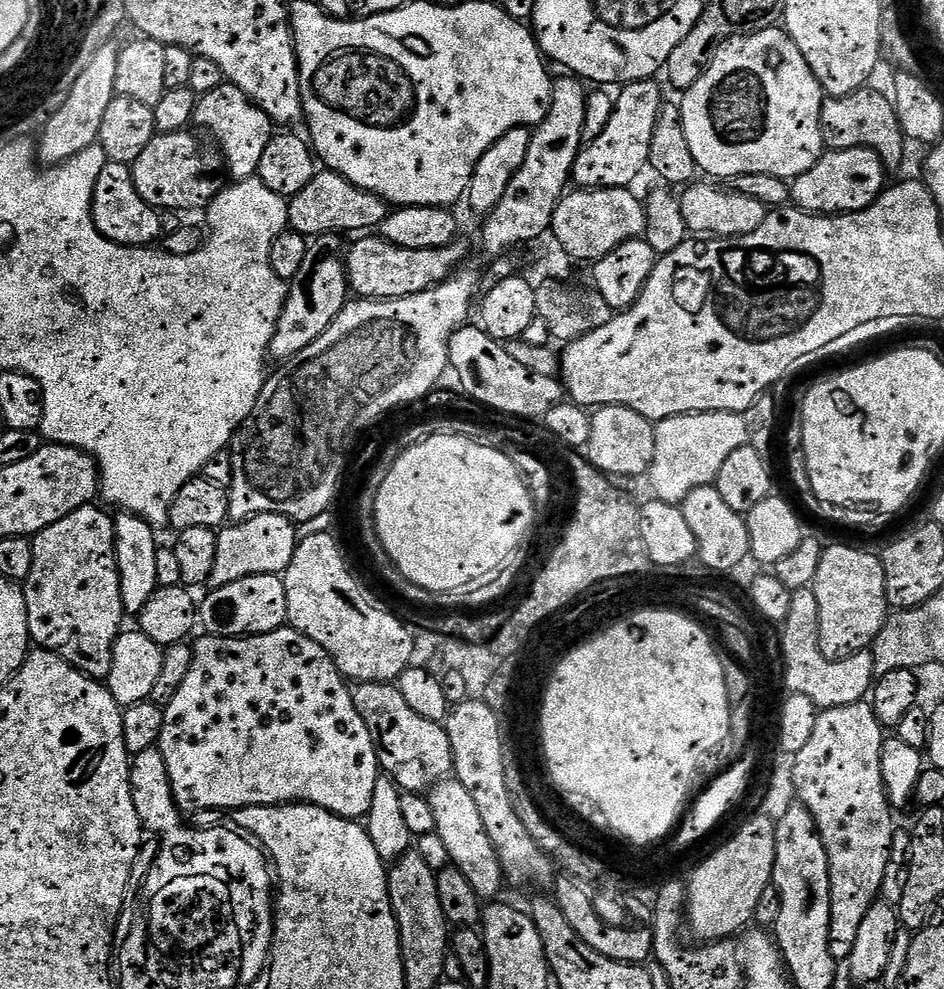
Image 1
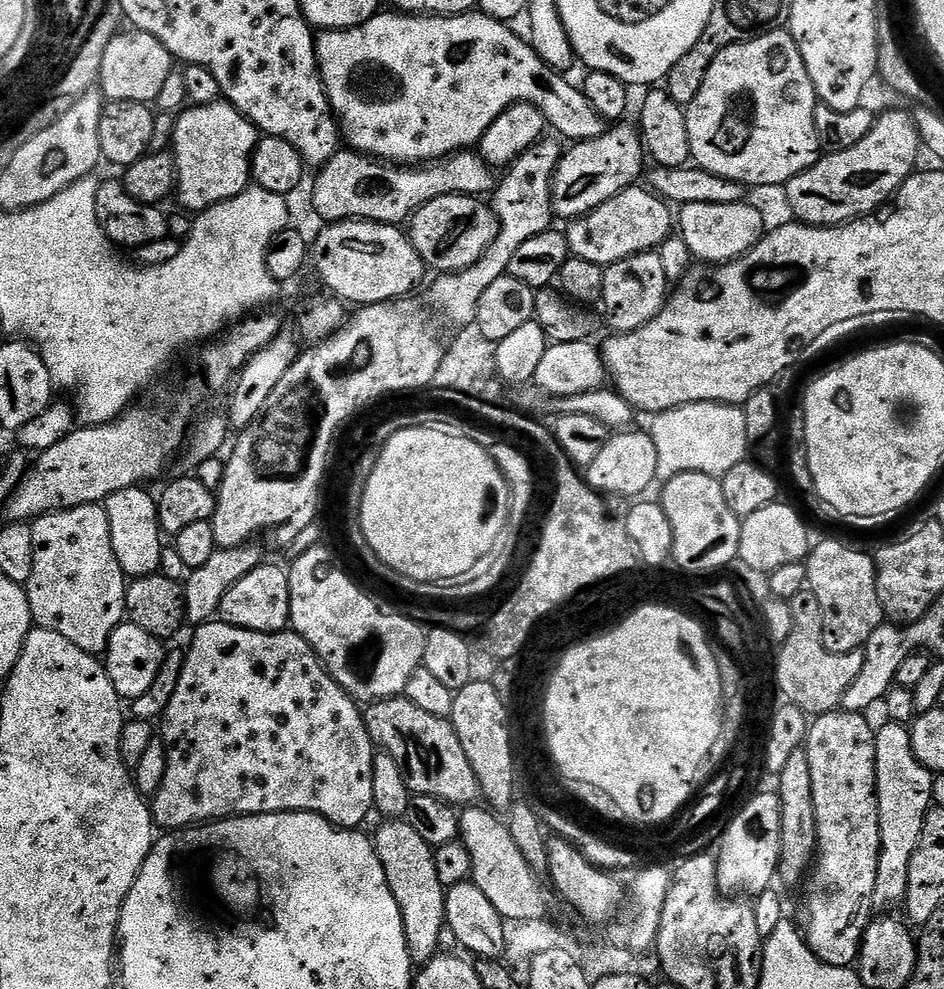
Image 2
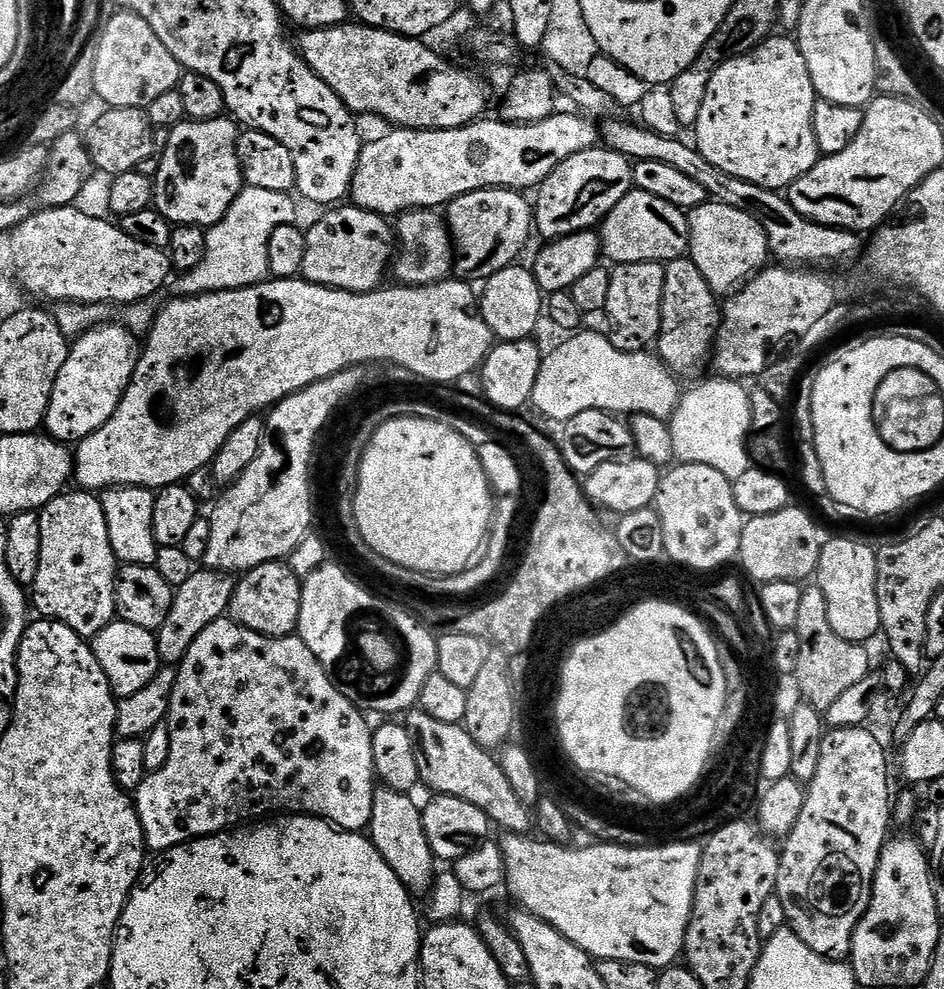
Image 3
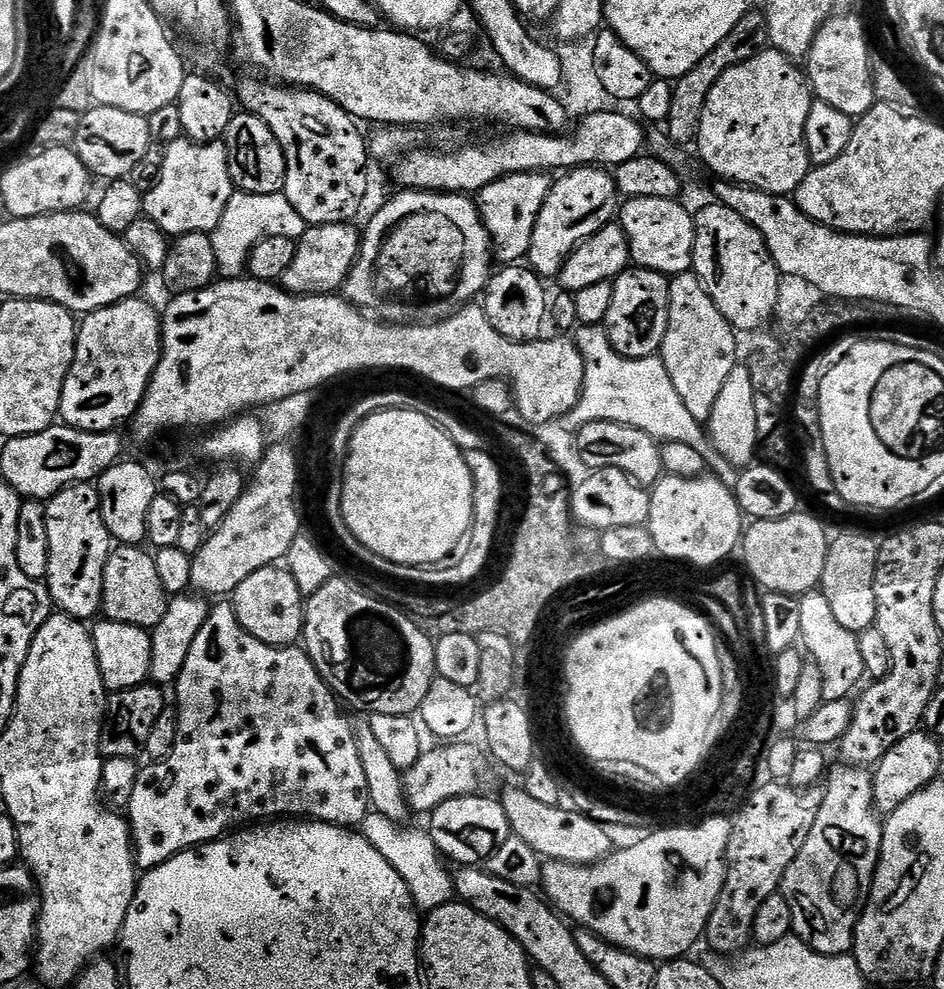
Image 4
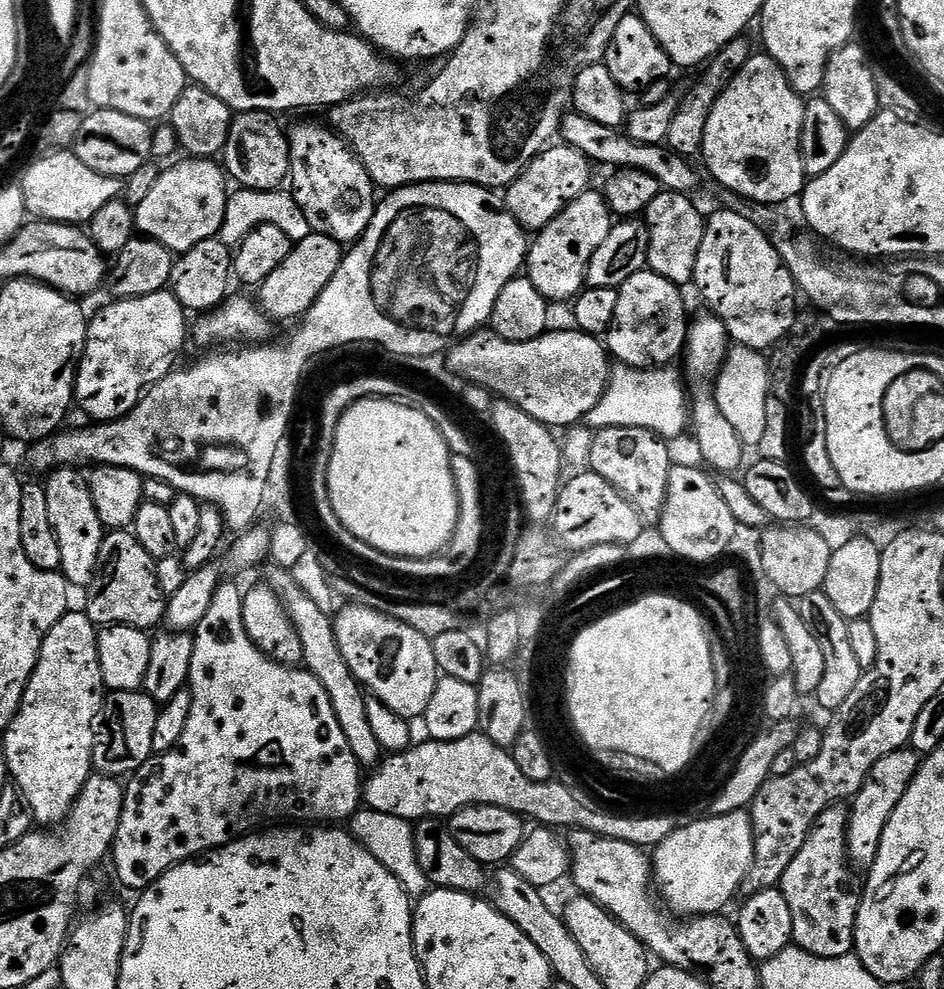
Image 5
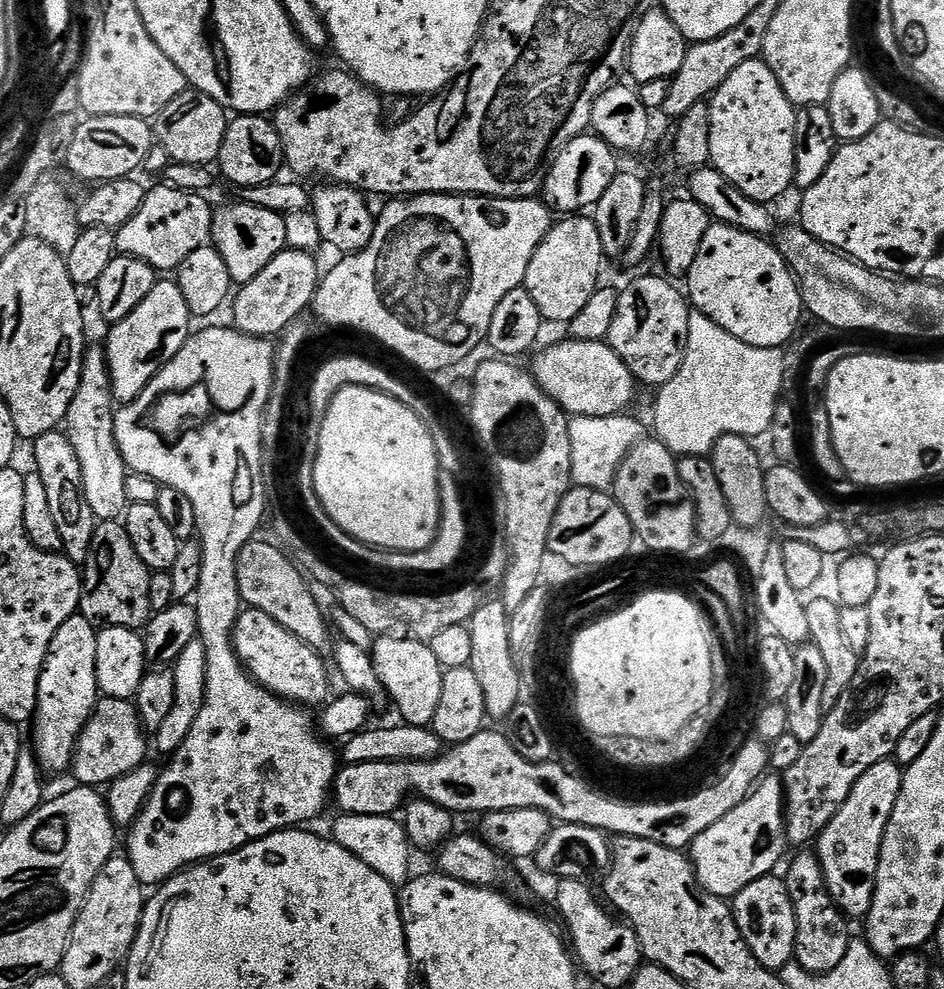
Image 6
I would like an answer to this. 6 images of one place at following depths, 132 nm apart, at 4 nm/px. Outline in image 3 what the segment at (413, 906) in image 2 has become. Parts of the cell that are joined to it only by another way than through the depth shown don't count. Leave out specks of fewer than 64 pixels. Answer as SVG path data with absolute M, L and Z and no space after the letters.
M383 786L377 787L374 794L374 810L367 831L378 854L382 854L390 870L398 874L398 878L408 887L408 891L413 894L419 892L424 894L431 889L438 861L432 855L432 847L426 838L421 805L419 803L416 805L412 799L413 797L407 792L395 792Z

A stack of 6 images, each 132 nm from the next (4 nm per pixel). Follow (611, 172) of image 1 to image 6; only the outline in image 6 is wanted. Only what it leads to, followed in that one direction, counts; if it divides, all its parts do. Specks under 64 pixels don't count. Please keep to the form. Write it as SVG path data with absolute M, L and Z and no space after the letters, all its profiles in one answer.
M568 214L557 219L552 229L542 238L530 266L526 266L526 278L522 287L534 298L541 320L571 322L586 306L590 294L601 287L600 271L606 257L602 250L602 238L598 238L598 226L588 214Z

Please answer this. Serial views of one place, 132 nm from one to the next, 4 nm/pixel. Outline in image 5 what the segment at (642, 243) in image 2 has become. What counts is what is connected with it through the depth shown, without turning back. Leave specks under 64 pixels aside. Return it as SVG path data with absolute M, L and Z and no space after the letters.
M662 190L650 202L646 209L646 223L648 225L648 253L647 267L657 272L662 278L681 286L693 283L692 275L696 269L698 250L702 246L705 213L696 209L691 195L683 192L669 192Z

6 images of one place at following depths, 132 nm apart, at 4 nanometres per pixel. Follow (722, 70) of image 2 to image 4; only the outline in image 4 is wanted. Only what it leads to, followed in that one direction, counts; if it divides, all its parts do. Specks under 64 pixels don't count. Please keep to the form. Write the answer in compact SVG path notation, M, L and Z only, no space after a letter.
M775 50L759 52L754 58L726 70L706 106L702 110L702 126L696 139L704 164L721 180L742 184L745 188L757 188L775 196L795 193L800 183L808 176L810 161L806 150L806 118L814 99L812 85L799 63Z

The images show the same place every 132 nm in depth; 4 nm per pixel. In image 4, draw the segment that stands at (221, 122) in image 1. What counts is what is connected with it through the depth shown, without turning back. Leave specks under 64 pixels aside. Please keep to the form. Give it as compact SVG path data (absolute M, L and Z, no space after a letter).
M181 138L165 147L160 180L144 198L144 215L158 222L170 238L195 232L212 234L218 222L222 222L226 202L230 202L233 191L228 147L223 142L199 144Z

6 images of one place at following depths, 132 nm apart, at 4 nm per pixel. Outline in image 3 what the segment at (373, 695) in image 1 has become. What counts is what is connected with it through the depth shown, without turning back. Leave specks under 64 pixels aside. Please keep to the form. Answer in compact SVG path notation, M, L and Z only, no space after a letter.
M412 710L407 713L406 727L420 757L420 783L425 789L433 788L433 793L462 798L462 802L478 806L495 827L497 824L505 828L505 833L528 834L533 831L533 813L529 805L523 804L518 794L514 794L499 759L489 749L478 746L463 724L438 722L438 718L430 718L430 714Z

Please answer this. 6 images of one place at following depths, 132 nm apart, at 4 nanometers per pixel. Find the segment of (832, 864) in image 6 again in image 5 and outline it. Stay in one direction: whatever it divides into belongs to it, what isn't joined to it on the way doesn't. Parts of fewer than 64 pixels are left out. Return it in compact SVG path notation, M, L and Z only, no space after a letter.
M908 746L886 754L886 758L874 762L866 782L851 801L848 813L848 854L851 863L857 869L860 867L861 870L867 870L876 861L878 846L882 842L882 830L886 830L886 822L890 822L890 814L894 814L894 806L902 802L902 794L906 794L921 763L921 757Z

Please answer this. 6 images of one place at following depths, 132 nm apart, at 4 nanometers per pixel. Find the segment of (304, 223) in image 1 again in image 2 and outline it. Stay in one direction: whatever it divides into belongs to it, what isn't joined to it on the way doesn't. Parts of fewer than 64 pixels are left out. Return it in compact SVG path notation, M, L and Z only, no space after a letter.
M341 150L315 173L312 208L324 222L372 220L376 224L403 225L426 202L443 196L483 197L498 184L493 169L475 151L457 152L427 166L397 166L362 152Z

